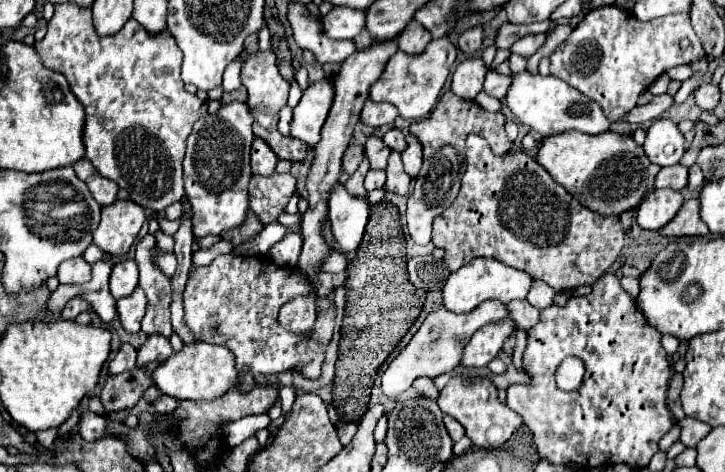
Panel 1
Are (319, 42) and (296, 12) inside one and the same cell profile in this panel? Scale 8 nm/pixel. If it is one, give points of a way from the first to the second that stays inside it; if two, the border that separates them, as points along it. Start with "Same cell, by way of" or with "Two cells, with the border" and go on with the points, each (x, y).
Same cell, by way of (300, 31)

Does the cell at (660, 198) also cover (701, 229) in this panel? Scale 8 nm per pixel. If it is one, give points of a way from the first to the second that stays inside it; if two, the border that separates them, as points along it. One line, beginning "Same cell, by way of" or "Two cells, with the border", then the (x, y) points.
Two cells, with the border (659, 232), (675, 217), (683, 206), (684, 201)

